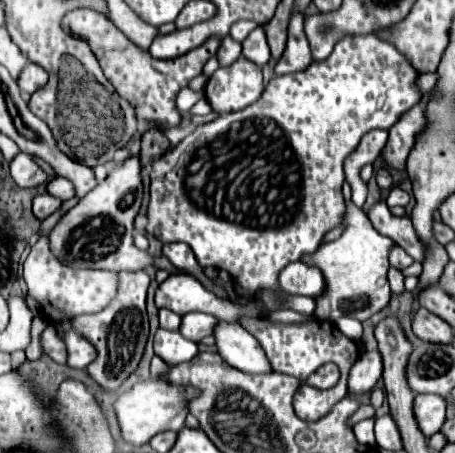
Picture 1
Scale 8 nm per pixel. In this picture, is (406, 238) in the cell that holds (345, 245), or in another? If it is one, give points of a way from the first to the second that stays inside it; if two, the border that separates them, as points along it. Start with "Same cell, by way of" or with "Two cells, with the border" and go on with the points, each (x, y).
Two cells, with the border (367, 214), (368, 218), (370, 219), (370, 222), (372, 222), (372, 226), (380, 234), (383, 234), (384, 236), (391, 238), (395, 243)

